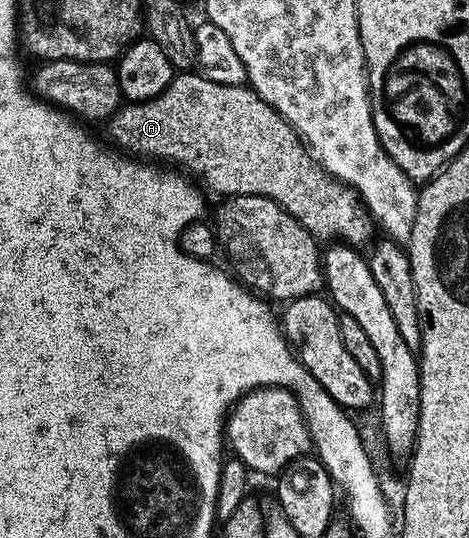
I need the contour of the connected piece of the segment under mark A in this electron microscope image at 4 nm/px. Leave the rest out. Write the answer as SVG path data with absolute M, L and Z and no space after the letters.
M180 72L160 96L119 107L117 113L108 120L106 128L117 149L148 160L164 160L166 162L163 163L182 169L207 191L210 189L212 193L220 194L218 196L264 196L274 200L314 239L330 238L326 240L362 248L373 236L374 230L376 234L375 223L367 214L362 199L349 186L331 178L315 162L297 132L267 102L260 100L260 96L249 85L216 84L203 78L201 73Z

